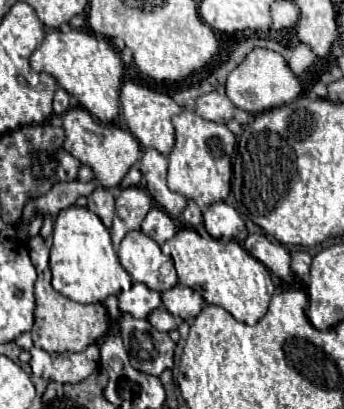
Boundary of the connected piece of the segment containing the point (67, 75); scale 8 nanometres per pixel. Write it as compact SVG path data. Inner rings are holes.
M52 30L46 34L40 48L36 48L32 54L30 66L34 72L46 72L54 76L58 86L64 88L70 96L76 96L78 102L102 124L112 124L118 116L124 64L118 48L106 38L98 38L86 30L70 30L66 34Z

